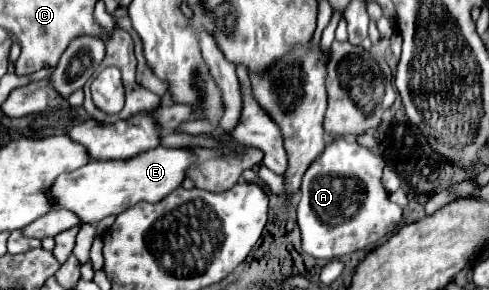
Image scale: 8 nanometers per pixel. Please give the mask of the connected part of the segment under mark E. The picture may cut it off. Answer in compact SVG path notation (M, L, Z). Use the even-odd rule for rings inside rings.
M157 147L125 161L89 161L87 165L63 173L47 189L47 197L57 209L67 209L83 223L99 223L107 215L119 215L139 201L155 203L167 197L185 179L187 167L195 163L195 155L187 149Z

